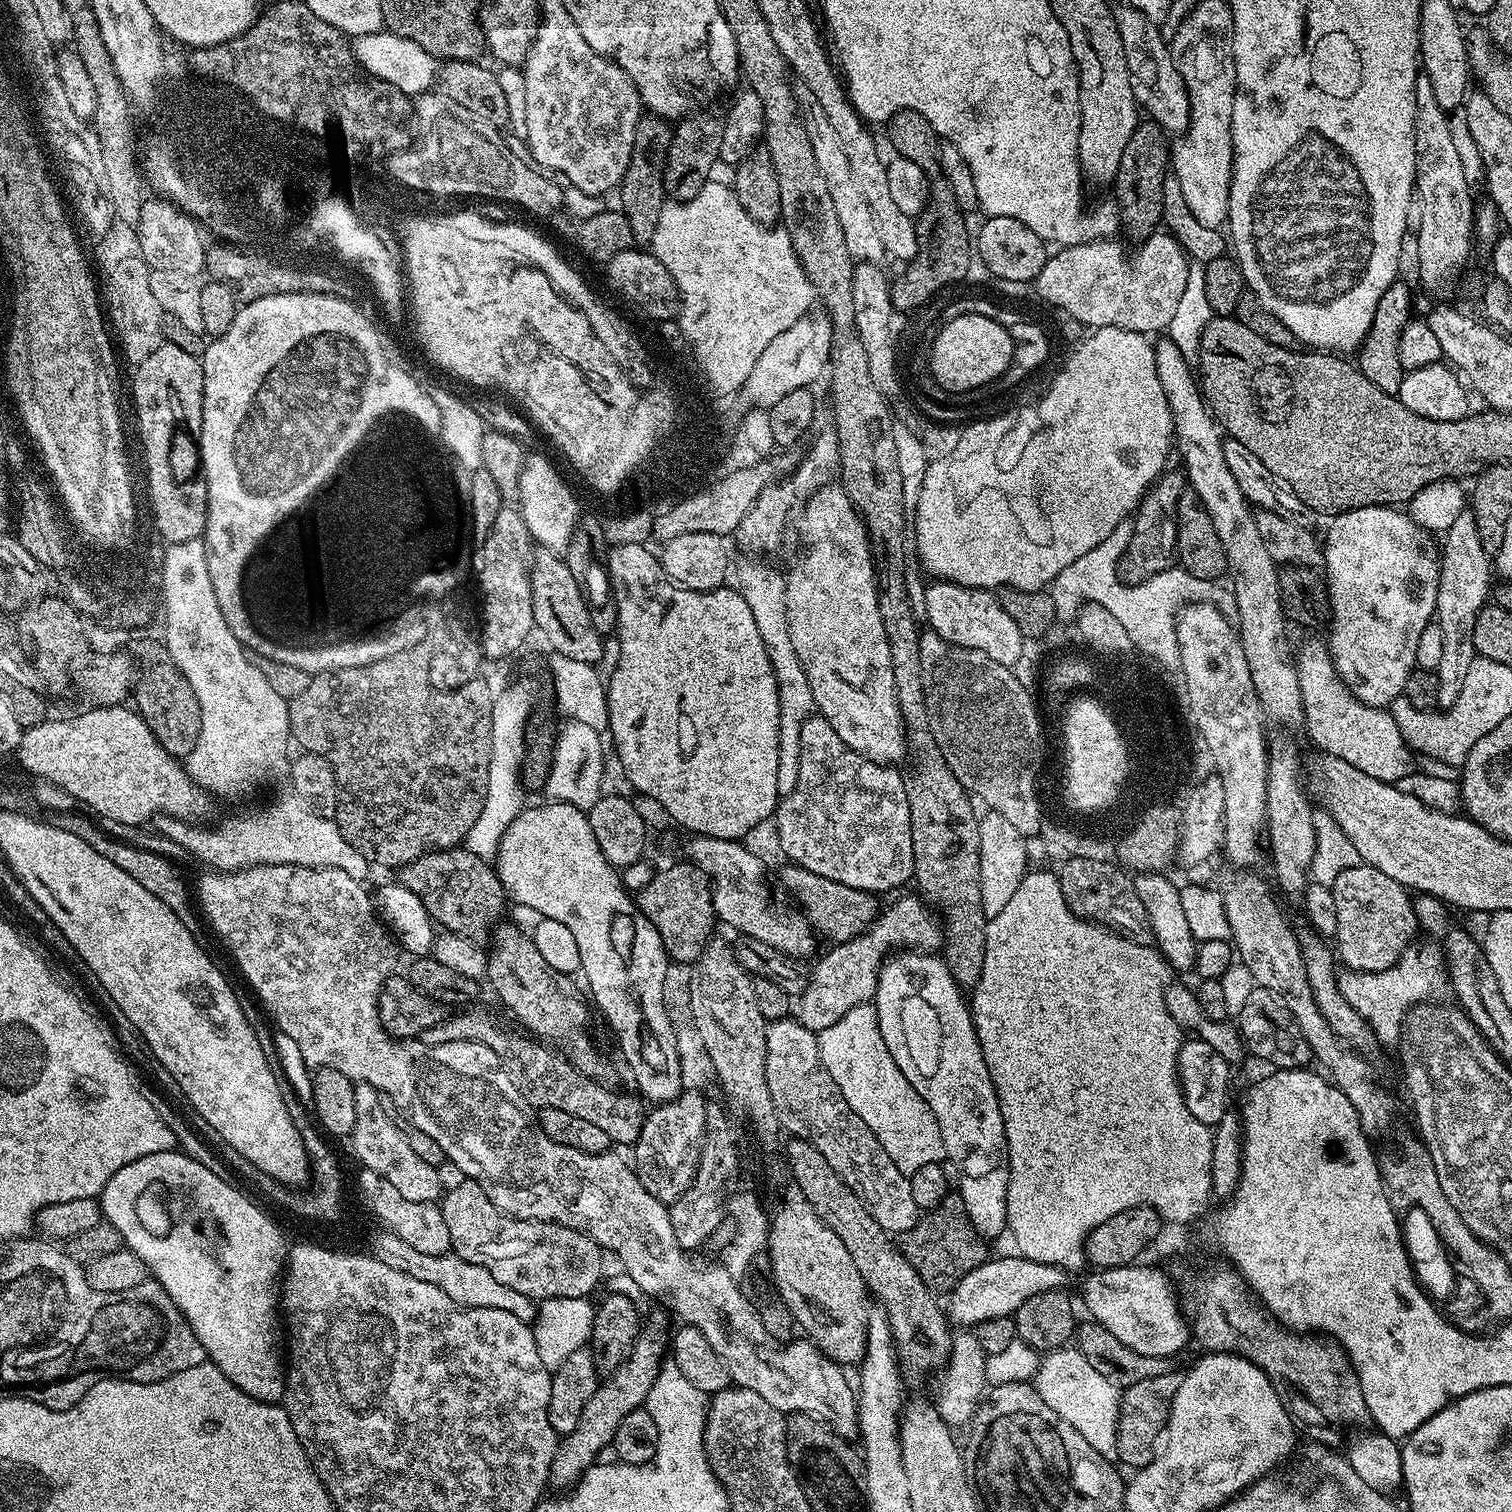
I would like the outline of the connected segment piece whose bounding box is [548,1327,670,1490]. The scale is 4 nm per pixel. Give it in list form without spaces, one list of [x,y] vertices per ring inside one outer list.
[[[645,1327],[641,1331],[630,1356],[599,1385],[595,1394],[586,1402],[574,1430],[570,1430],[570,1434],[557,1443],[554,1462],[548,1475],[548,1483],[553,1489],[568,1490],[578,1483],[586,1469],[601,1459],[600,1451],[611,1445],[622,1418],[626,1418],[626,1414],[635,1408],[645,1407],[650,1386],[654,1386],[660,1369],[666,1363],[666,1345],[669,1340],[669,1333],[664,1333],[660,1328]]]

